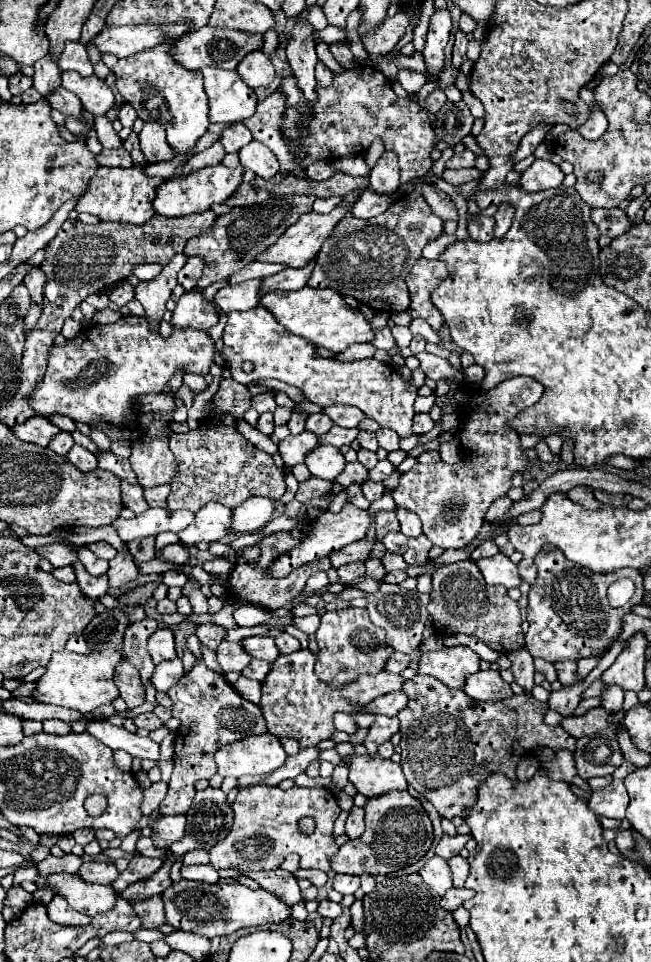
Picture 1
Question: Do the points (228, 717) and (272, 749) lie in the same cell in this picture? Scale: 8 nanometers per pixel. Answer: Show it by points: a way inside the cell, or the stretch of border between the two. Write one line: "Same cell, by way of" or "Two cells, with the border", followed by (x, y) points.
Two cells, with the border (216, 774), (217, 766), (213, 757), (222, 746), (249, 738), (249, 735), (262, 735), (268, 730)

